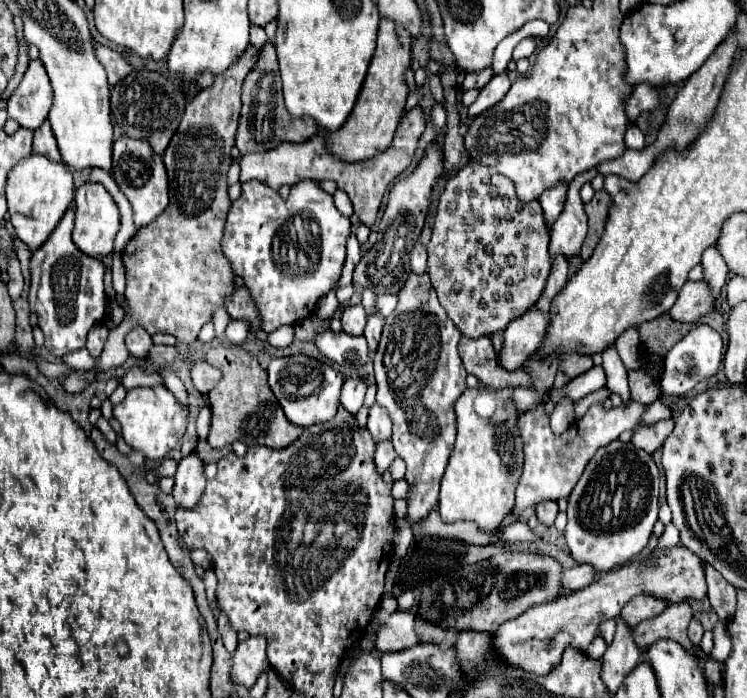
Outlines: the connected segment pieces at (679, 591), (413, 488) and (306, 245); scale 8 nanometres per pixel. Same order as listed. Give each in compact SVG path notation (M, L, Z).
M676 546L672 552L666 556L660 556L654 566L648 566L648 560L636 560L632 564L626 564L616 570L602 572L598 576L598 582L576 590L568 592L558 602L548 602L546 606L534 606L520 614L518 618L504 622L498 632L494 632L494 646L502 658L506 658L514 666L522 666L528 672L534 674L546 674L554 662L562 656L564 646L572 644L578 650L586 650L590 642L598 634L598 626L604 620L616 618L620 610L640 592L648 592L652 596L666 598L668 602L678 602L678 600L702 600L706 596L706 582L704 582L704 568L702 560L682 548Z
M410 274L402 290L398 292L398 306L386 318L382 340L378 344L374 356L374 372L378 394L376 402L384 406L392 420L392 444L398 456L406 462L406 480L410 484L408 490L408 520L422 520L436 504L438 504L438 490L444 470L448 466L450 454L456 442L456 414L454 404L466 390L466 368L462 366L462 358L458 354L458 328L448 320L446 310L438 302L436 290L430 284L428 274Z
M300 180L290 188L288 198L262 186L262 182L242 186L242 196L226 218L222 250L260 306L264 332L314 314L318 300L340 280L350 232L350 218L338 212L332 194L324 192L316 180Z

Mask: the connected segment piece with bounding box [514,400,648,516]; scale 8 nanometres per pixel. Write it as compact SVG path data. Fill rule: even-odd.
M634 400L626 402L620 408L610 408L610 410L606 410L602 404L594 404L594 406L590 406L590 410L586 412L586 416L582 420L574 422L574 426L570 426L562 434L554 434L550 430L550 416L544 410L544 402L536 404L536 408L532 408L528 412L518 414L516 428L518 428L518 432L522 436L522 444L524 444L524 468L522 468L518 486L516 486L514 514L520 516L524 512L524 508L536 506L546 500L568 498L572 488L576 486L578 478L582 476L586 462L590 462L594 452L598 448L610 444L612 440L616 440L624 430L632 430L640 422L640 418L646 410L648 410L648 404L640 404Z

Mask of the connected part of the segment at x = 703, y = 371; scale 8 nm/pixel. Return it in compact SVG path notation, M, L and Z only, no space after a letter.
M700 324L692 328L686 338L682 338L668 354L664 360L664 372L660 378L660 392L662 394L672 394L672 396L684 396L688 394L698 382L708 380L718 374L720 364L722 364L722 338L720 334L710 328L708 324Z

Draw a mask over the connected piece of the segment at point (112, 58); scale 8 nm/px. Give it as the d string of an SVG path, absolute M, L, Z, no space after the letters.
M94 44L94 52L96 52L96 58L100 60L100 64L106 68L108 72L108 84L114 86L118 80L122 80L126 74L132 72L132 66L114 50L102 46L102 44Z

